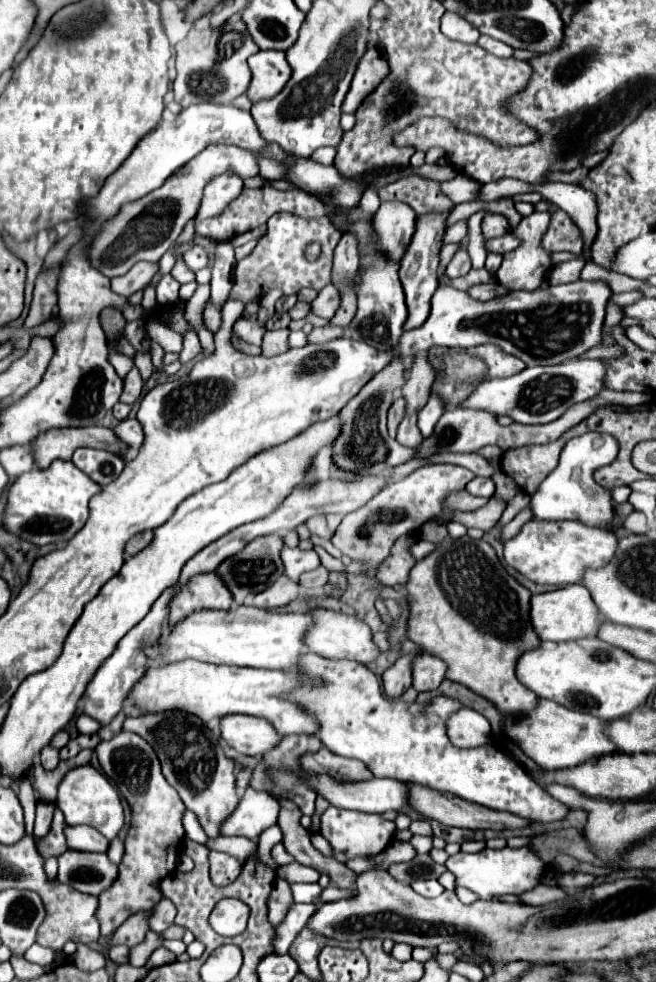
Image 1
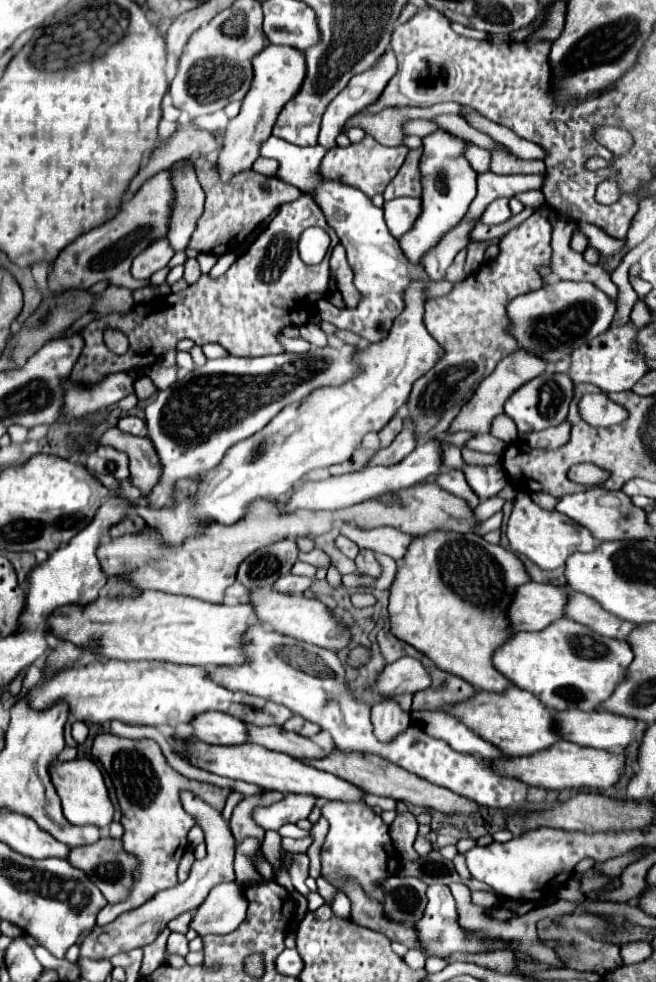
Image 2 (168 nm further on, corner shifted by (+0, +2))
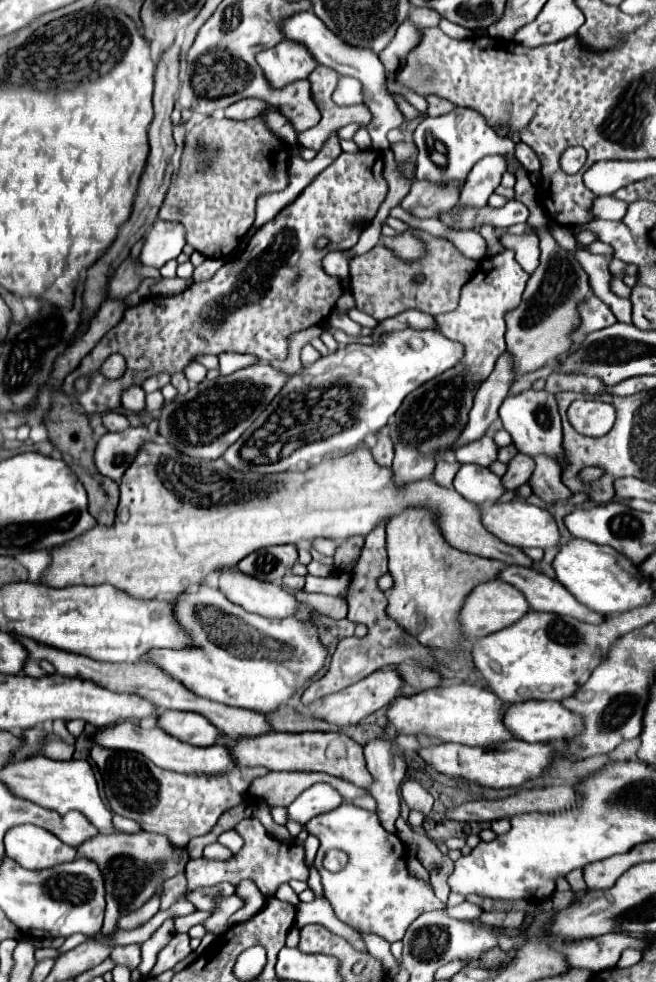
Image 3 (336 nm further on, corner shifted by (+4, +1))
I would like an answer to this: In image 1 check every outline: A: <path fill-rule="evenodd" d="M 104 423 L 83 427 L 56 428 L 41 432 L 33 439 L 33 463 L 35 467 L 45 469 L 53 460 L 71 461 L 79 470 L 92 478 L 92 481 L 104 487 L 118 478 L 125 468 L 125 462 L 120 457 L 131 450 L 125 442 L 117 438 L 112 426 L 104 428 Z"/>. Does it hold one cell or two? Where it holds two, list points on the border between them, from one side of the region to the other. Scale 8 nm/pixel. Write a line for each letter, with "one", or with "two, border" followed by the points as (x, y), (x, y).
A: two, border (119, 456), (106, 449), (83, 446), (79, 447), (71, 455), (71, 460)

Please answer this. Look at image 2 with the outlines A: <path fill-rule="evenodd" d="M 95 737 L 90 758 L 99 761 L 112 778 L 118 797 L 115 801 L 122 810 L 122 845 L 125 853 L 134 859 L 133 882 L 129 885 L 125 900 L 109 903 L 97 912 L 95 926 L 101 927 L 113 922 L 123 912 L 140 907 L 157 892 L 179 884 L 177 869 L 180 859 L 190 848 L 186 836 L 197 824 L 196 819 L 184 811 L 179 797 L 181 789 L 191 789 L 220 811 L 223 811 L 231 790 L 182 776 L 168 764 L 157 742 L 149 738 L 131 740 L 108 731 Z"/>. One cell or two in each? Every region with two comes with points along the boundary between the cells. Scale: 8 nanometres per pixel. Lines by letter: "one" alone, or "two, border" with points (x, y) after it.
A: one

